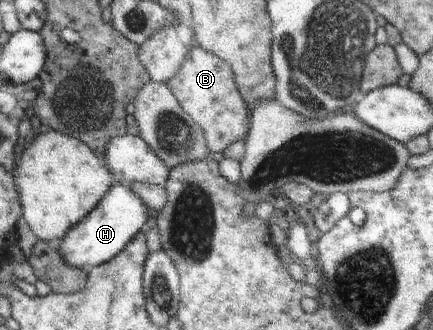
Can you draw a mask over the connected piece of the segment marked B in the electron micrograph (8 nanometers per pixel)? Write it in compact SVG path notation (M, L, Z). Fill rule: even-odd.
M200 45L188 51L184 62L165 83L179 105L202 127L208 148L214 152L223 150L236 141L242 141L250 128L250 110L237 89L232 67Z

